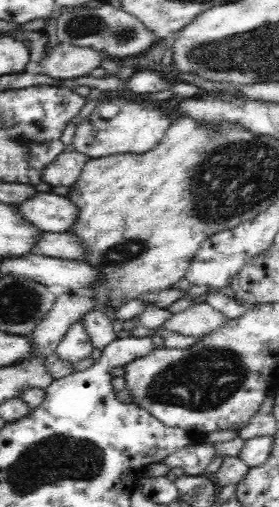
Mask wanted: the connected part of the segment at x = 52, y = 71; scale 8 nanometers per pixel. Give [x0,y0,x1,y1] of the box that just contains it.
[40,44,116,80]

